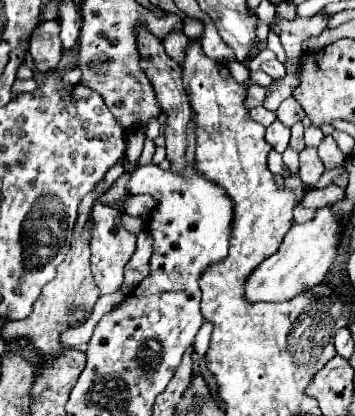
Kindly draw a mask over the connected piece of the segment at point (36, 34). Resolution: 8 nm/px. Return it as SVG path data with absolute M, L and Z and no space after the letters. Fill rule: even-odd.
M46 21L32 31L30 37L30 53L38 67L40 75L46 75L56 69L62 57L62 43L60 43L60 23Z

